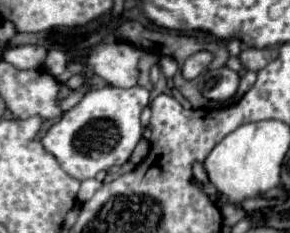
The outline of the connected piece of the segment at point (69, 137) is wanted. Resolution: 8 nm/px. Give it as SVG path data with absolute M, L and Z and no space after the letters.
M105 86L91 90L81 98L81 102L63 114L51 130L43 136L43 146L59 160L63 170L77 180L95 178L97 172L109 170L115 164L125 164L135 150L143 130L139 116L145 106L149 106L149 90L133 86L129 90Z

